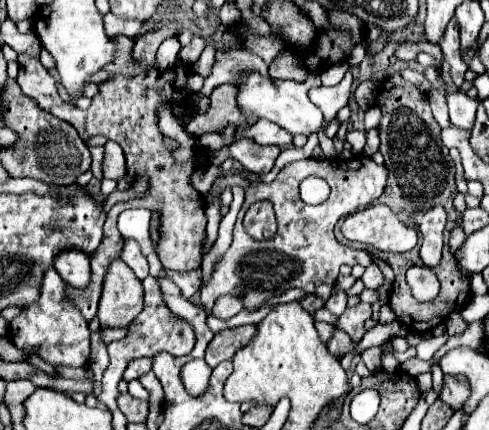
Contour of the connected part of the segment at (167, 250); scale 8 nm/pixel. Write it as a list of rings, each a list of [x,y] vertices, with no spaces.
[[[170,22],[154,32],[146,32],[144,36],[134,38],[132,48],[132,60],[136,66],[142,66],[144,72],[136,76],[114,76],[102,84],[98,84],[98,94],[92,98],[90,110],[80,110],[78,106],[70,104],[68,100],[62,100],[54,76],[40,64],[38,58],[28,54],[18,54],[18,84],[26,96],[32,96],[46,112],[54,114],[56,118],[72,124],[82,140],[88,140],[92,136],[106,136],[108,140],[114,140],[122,146],[126,162],[128,162],[128,182],[130,186],[138,178],[148,178],[148,190],[142,198],[132,198],[122,204],[114,204],[108,212],[106,224],[104,224],[104,240],[100,242],[100,248],[96,250],[96,256],[90,256],[92,266],[92,280],[84,292],[76,292],[70,284],[66,284],[66,298],[80,310],[80,314],[86,318],[86,322],[92,322],[98,308],[98,298],[102,292],[102,280],[106,274],[108,264],[120,254],[122,248],[122,236],[116,228],[118,214],[126,208],[150,208],[160,212],[160,242],[158,242],[158,258],[164,268],[168,270],[192,270],[200,268],[202,254],[200,244],[204,240],[204,228],[206,228],[206,214],[204,214],[204,198],[200,192],[190,184],[190,176],[208,164],[208,156],[204,150],[196,150],[196,154],[184,162],[178,164],[174,160],[174,148],[168,148],[164,144],[164,134],[158,128],[158,108],[166,104],[170,112],[182,122],[182,126],[188,126],[192,118],[198,114],[204,114],[210,108],[210,100],[206,96],[198,96],[196,92],[190,92],[184,84],[190,78],[190,66],[176,64],[170,70],[162,70],[156,66],[156,52],[158,46],[168,38],[180,38],[182,24]]]

